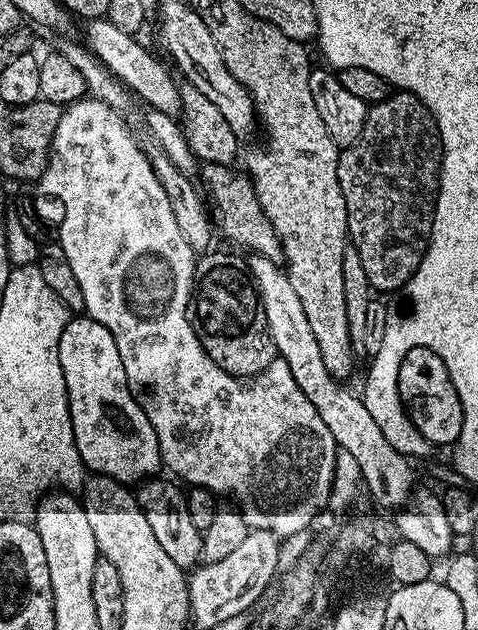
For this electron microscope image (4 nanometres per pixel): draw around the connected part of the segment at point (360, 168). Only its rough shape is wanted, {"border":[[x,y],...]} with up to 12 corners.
{"border":[[414,94],[366,111],[338,156],[371,291],[430,246],[442,141]]}

